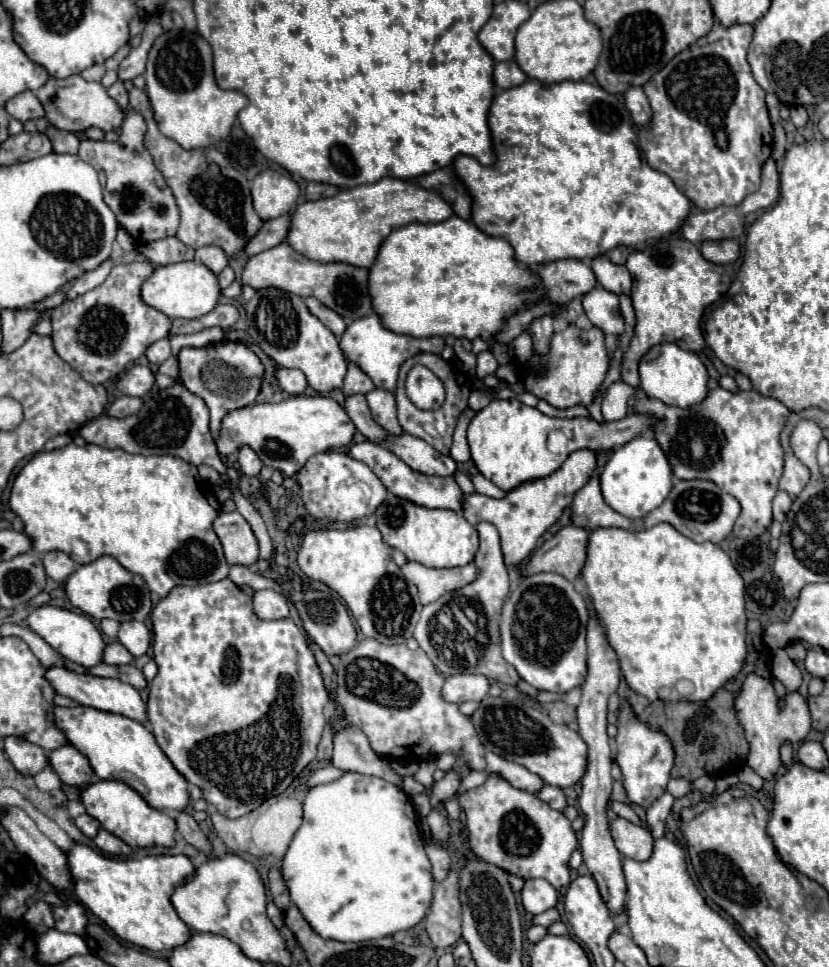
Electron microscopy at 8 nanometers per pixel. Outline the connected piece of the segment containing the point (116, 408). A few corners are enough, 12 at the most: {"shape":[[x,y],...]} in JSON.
{"shape":[[119,397],[107,405],[109,417],[129,417],[139,411],[139,397]]}

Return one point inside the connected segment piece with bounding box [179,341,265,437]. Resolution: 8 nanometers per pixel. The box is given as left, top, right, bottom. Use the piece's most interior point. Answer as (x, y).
(227, 375)

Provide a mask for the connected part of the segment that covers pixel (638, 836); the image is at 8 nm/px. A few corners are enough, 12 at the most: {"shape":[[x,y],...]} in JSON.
{"shape":[[615,817],[609,823],[621,855],[645,861],[653,839],[647,827]]}

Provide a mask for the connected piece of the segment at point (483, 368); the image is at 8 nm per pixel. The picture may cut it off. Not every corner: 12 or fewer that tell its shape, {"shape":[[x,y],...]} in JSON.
{"shape":[[491,351],[477,355],[477,377],[497,371],[499,363]]}

